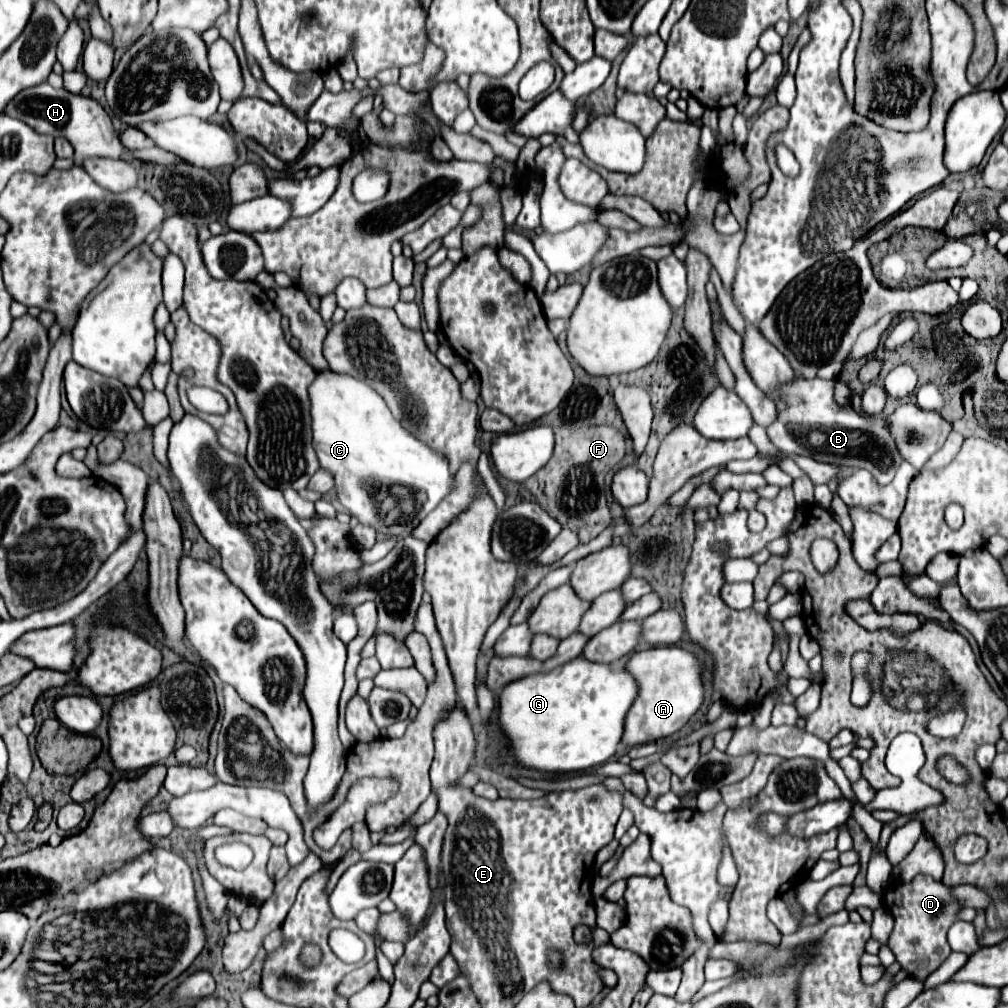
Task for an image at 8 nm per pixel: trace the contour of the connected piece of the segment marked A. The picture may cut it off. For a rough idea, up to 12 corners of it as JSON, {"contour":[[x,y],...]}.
{"contour":[[679,647],[631,655],[637,701],[625,747],[677,733],[703,703],[699,663]]}

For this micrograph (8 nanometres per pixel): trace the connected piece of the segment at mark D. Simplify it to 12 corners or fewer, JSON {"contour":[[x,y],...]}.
{"contour":[[919,874],[891,883],[887,945],[925,981],[951,953],[964,909],[951,888]]}

